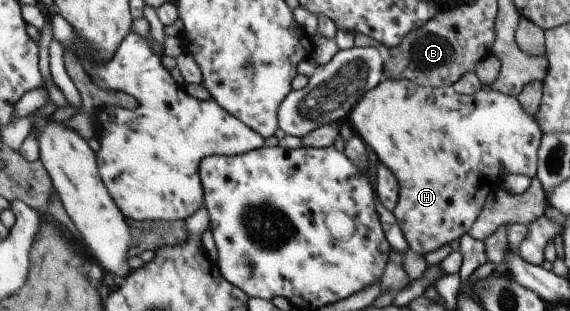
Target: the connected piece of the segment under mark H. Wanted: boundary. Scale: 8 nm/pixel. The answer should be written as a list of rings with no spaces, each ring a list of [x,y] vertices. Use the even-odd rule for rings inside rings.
[[[388,78],[370,92],[363,93],[363,97],[354,107],[347,121],[351,130],[365,140],[367,146],[394,172],[394,176],[398,178],[398,182],[400,182],[400,198],[393,214],[399,228],[408,239],[410,250],[416,252],[418,255],[424,256],[428,252],[433,252],[446,244],[454,246],[460,236],[466,234],[472,228],[476,216],[482,210],[482,204],[484,204],[486,196],[490,196],[500,186],[500,181],[502,180],[500,174],[502,172],[504,174],[521,174],[522,176],[531,178],[533,181],[535,180],[537,150],[541,137],[540,129],[538,128],[538,124],[534,122],[534,119],[526,116],[526,112],[520,108],[517,97],[492,92],[492,90],[486,92],[486,90],[482,89],[473,94],[462,95],[455,92],[452,86],[430,88],[414,84],[410,79],[394,80]]]

